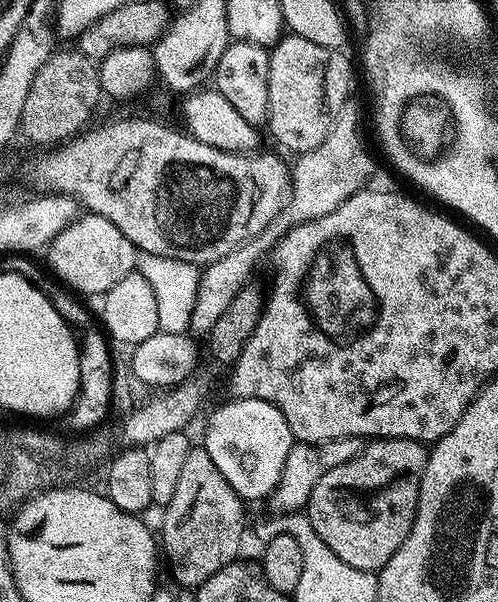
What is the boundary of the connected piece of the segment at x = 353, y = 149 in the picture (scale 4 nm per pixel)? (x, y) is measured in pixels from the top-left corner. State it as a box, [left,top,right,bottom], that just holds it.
[190,111,371,334]

